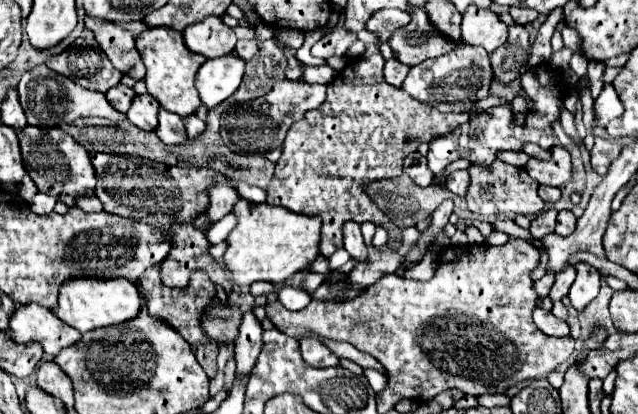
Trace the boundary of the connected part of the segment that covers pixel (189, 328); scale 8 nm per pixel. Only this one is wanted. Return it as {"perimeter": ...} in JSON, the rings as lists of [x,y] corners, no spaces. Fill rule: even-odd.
{"perimeter":[[[152,266],[136,280],[136,286],[138,286],[138,292],[146,296],[146,308],[150,312],[150,316],[156,316],[158,320],[176,328],[178,334],[192,346],[194,356],[196,356],[198,364],[204,368],[204,372],[208,374],[208,378],[216,378],[216,372],[218,372],[216,356],[218,356],[220,344],[218,344],[218,340],[210,340],[200,328],[202,316],[206,314],[206,308],[216,300],[216,288],[210,282],[210,278],[206,276],[206,272],[194,272],[192,280],[190,280],[190,286],[186,290],[168,290],[160,282],[158,268]]]}

